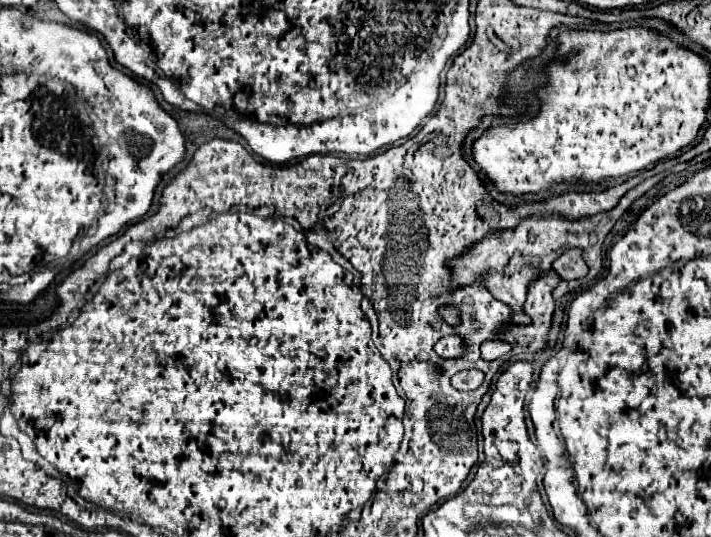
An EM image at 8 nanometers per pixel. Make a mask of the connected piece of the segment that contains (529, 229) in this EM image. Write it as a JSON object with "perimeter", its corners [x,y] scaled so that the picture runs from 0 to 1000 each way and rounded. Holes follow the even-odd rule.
{"perimeter":[[[969,302],[955,304],[945,311],[942,317],[924,324],[918,330],[910,331],[893,350],[885,354],[873,376],[857,391],[857,395],[845,395],[837,399],[834,406],[817,406],[814,413],[800,413],[795,406],[783,406],[783,402],[769,402],[769,406],[738,406],[724,428],[710,428],[710,432],[699,432],[699,436],[688,436],[679,451],[668,454],[651,480],[646,480],[643,488],[637,488],[637,503],[640,503],[640,533],[654,533],[662,529],[665,521],[671,521],[674,514],[679,514],[685,507],[685,521],[691,521],[693,510],[738,510],[738,521],[744,521],[747,514],[752,514],[761,503],[775,503],[778,484],[800,458],[814,458],[820,462],[820,477],[823,488],[828,495],[828,510],[823,518],[814,521],[792,521],[781,540],[778,540],[778,555],[789,555],[792,547],[823,533],[826,525],[831,525],[840,507],[845,503],[848,492],[848,477],[845,477],[845,458],[851,439],[857,436],[857,428],[862,425],[862,417],[873,406],[876,395],[890,380],[890,372],[896,372],[899,365],[907,361],[917,348],[924,345],[938,326],[954,322],[965,315]],[[750,480],[750,488],[744,488]]]}

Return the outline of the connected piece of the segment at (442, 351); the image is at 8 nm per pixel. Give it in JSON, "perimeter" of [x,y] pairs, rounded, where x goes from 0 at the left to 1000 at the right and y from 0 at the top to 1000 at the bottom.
{"perimeter":[[[630,624],[612,641],[612,655],[620,667],[647,667],[653,659],[653,631],[643,624]]]}

